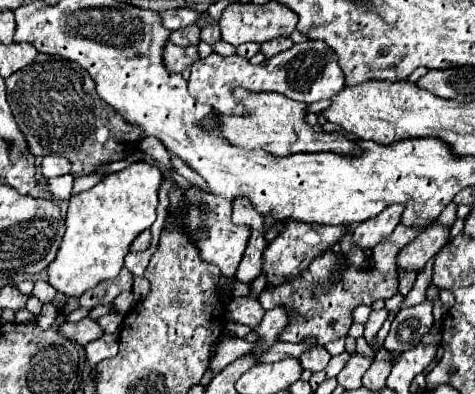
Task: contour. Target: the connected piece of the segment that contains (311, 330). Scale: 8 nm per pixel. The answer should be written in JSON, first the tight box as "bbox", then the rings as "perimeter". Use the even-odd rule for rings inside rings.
{"bbox":[259,225,421,345],"perimeter":[[[397,225],[395,231],[385,237],[385,241],[377,243],[371,251],[373,255],[365,261],[363,269],[357,269],[355,265],[339,267],[339,277],[333,277],[333,271],[337,269],[339,253],[329,249],[329,253],[319,255],[301,277],[293,277],[285,281],[285,285],[277,285],[277,289],[263,289],[259,295],[259,303],[263,309],[279,307],[283,305],[289,309],[289,325],[281,333],[281,341],[299,343],[303,337],[317,337],[319,345],[325,345],[329,341],[335,341],[339,337],[345,337],[349,327],[353,325],[353,309],[359,305],[371,305],[377,299],[389,299],[397,293],[397,253],[413,241],[421,231],[415,227]],[[313,291],[311,295],[299,295],[299,293]]]}

